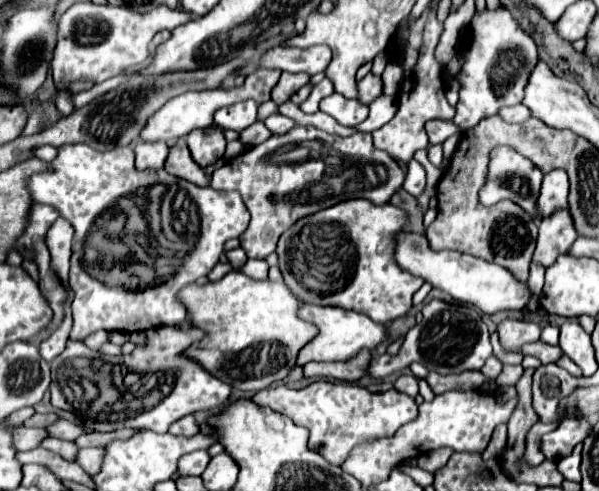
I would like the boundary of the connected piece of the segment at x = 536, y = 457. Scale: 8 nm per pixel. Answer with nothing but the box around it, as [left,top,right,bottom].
[524,419,561,465]

